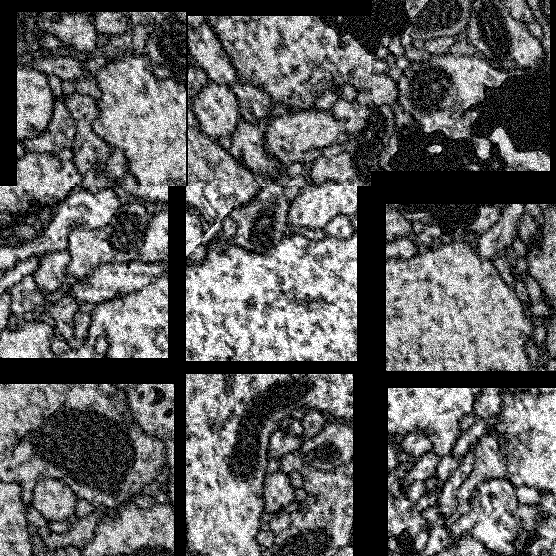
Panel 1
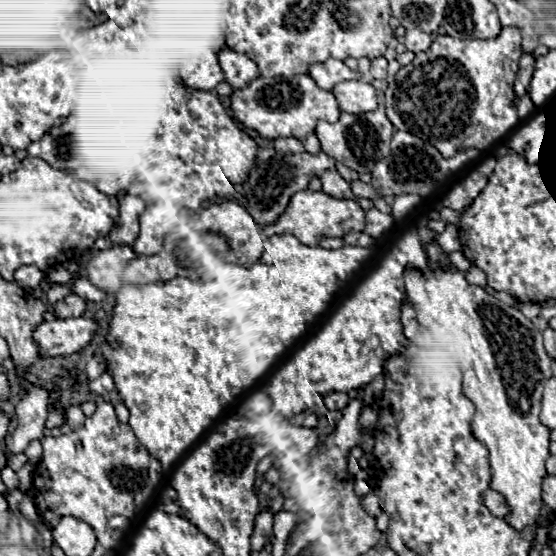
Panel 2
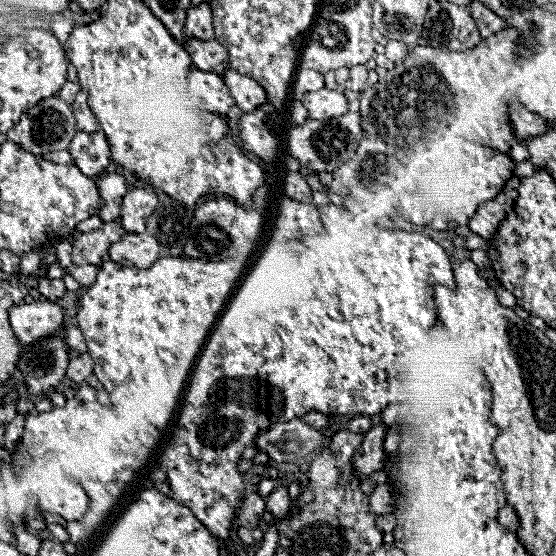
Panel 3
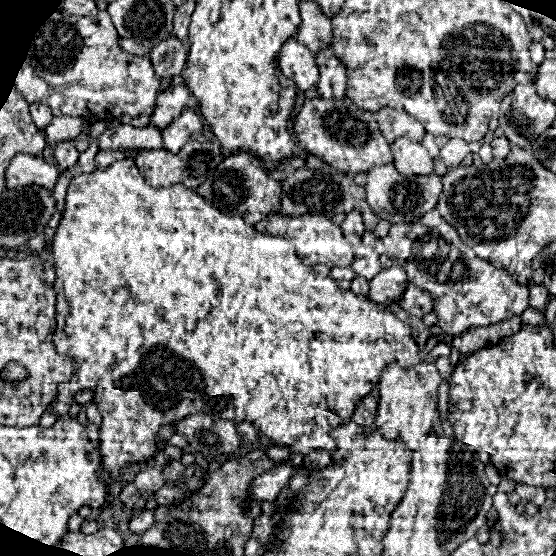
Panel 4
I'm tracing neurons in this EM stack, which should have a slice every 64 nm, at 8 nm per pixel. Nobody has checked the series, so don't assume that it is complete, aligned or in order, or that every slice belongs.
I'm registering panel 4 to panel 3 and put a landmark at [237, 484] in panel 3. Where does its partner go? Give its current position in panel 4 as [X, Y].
[153, 453]

